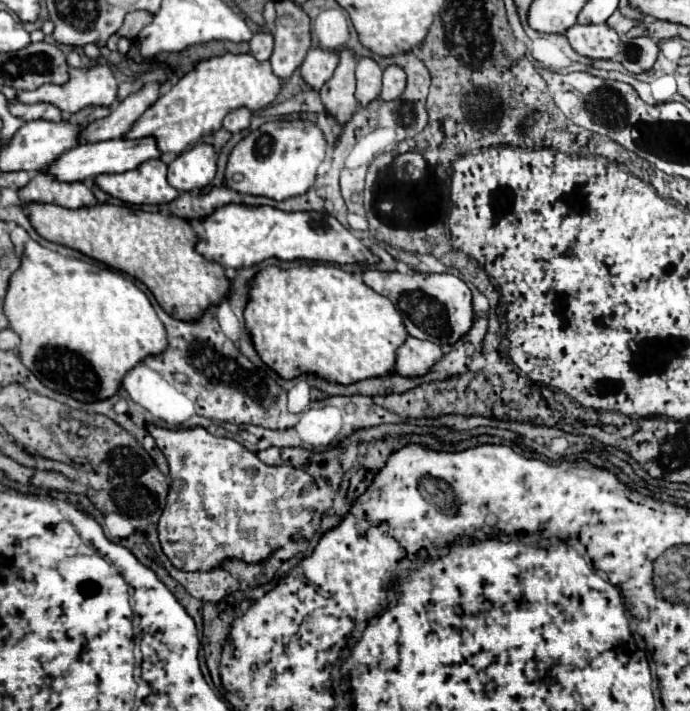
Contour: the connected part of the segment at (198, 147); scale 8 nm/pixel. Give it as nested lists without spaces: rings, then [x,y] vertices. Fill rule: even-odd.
[[[195,143],[169,165],[169,185],[177,191],[205,189],[215,177],[217,153],[207,143]]]

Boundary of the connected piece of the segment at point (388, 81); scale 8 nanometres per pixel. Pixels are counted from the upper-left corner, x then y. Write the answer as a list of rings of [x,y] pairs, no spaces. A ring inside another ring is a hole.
[[[391,65],[383,73],[383,89],[381,89],[381,101],[393,101],[397,99],[405,89],[405,71],[397,65]]]

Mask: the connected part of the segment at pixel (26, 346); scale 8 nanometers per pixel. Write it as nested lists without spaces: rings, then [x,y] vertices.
[[[23,227],[11,231],[17,255],[23,259],[9,281],[5,297],[5,315],[9,327],[21,337],[19,357],[23,365],[49,389],[65,393],[81,403],[93,403],[113,397],[125,373],[145,361],[147,355],[159,355],[167,349],[167,333],[147,295],[127,277],[103,265],[83,259],[71,259],[41,247]]]

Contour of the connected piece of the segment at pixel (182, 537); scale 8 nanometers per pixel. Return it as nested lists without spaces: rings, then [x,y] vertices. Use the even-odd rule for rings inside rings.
[[[149,425],[149,433],[155,437],[157,447],[167,457],[171,469],[171,489],[167,505],[157,523],[157,533],[161,549],[173,567],[193,573],[221,567],[227,559],[261,563],[313,519],[313,513],[319,505],[319,491],[315,479],[303,469],[295,469],[291,465],[267,465],[239,441],[215,437],[203,427],[161,429]]]

